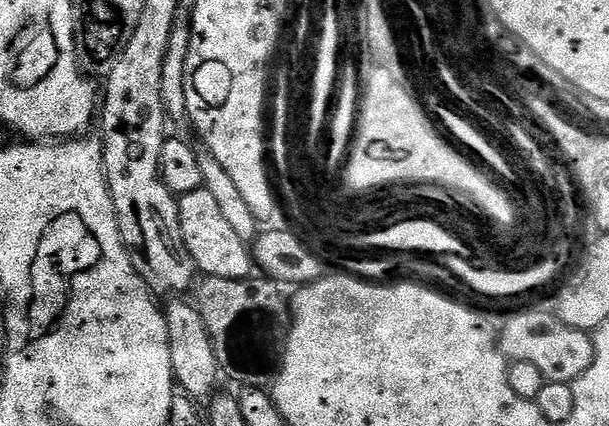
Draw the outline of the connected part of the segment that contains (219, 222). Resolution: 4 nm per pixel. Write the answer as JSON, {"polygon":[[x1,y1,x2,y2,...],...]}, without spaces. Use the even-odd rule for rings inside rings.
{"polygon":[[199,189,181,196,178,199,178,212,184,245,188,245,188,253,192,253,192,261,196,261,203,276,249,279,255,274,256,264,251,248,230,228,212,193]]}

